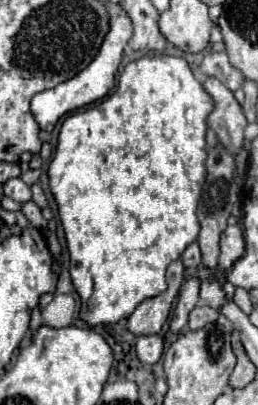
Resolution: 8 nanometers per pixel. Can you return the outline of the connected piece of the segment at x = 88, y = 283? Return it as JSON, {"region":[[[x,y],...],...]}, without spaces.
{"region":[[[152,55],[152,57],[140,57],[132,63],[128,63],[118,79],[118,87],[112,95],[106,97],[106,101],[100,101],[100,105],[89,106],[88,109],[78,110],[66,117],[62,123],[60,135],[58,135],[58,145],[54,159],[48,167],[48,177],[50,177],[50,191],[58,203],[58,213],[60,221],[66,233],[66,243],[68,243],[68,253],[70,253],[70,277],[72,283],[82,299],[80,307],[80,319],[88,325],[110,325],[118,323],[120,319],[126,319],[132,315],[132,311],[150,297],[160,295],[166,289],[166,267],[176,261],[182,251],[196,241],[200,223],[196,217],[198,209],[198,199],[202,191],[202,181],[206,177],[206,117],[214,109],[214,103],[210,95],[204,91],[204,87],[196,81],[192,75],[186,59],[182,57],[170,57],[170,55]]]}

